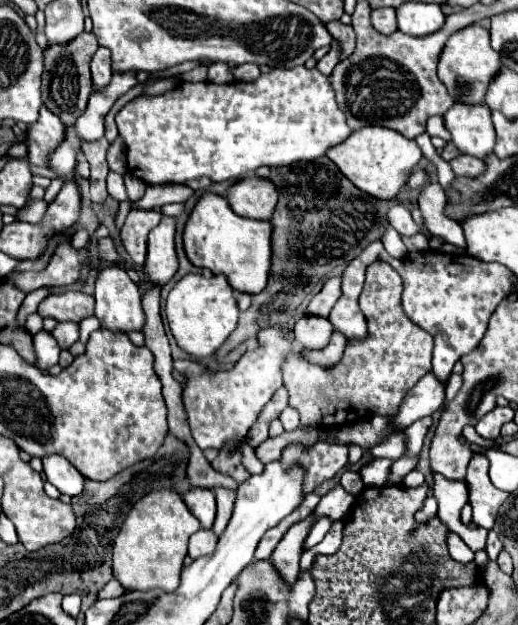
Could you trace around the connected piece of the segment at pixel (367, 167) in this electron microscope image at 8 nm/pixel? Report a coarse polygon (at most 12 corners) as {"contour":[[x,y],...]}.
{"contour":[[384,126],[352,132],[326,156],[354,186],[390,200],[422,158]]}

